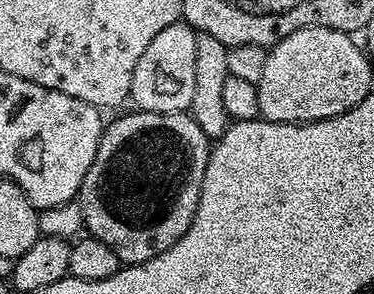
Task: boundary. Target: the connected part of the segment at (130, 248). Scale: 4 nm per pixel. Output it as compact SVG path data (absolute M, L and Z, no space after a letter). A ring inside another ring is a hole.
M130 112L116 121L106 122L97 155L79 188L77 204L81 207L83 224L90 236L101 239L101 243L109 243L123 265L140 265L161 255L161 251L169 251L169 247L189 231L189 223L193 223L193 215L199 206L212 142L190 112Z

